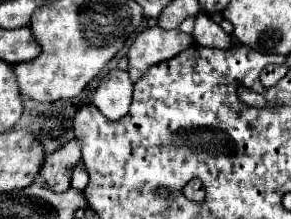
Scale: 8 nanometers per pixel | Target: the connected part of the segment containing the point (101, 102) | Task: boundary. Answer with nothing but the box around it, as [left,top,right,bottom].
[93,69,133,121]

